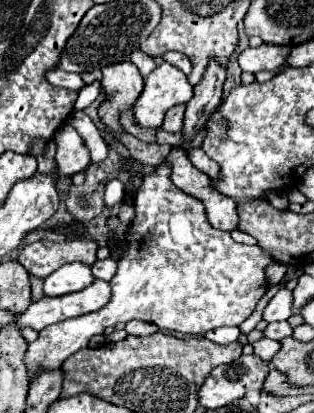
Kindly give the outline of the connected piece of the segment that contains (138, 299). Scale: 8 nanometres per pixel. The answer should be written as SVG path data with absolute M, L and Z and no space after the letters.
M158 166L154 174L146 176L142 186L136 192L134 200L136 218L128 232L128 250L120 260L120 268L116 276L110 280L112 298L110 302L90 314L76 316L72 320L64 320L60 324L52 324L40 332L40 338L28 346L26 366L30 376L34 376L40 368L56 370L62 362L74 352L88 346L94 334L102 334L104 328L124 324L128 320L144 320L152 322L162 330L182 332L182 334L206 334L218 326L238 326L242 324L256 308L260 298L266 292L266 276L264 268L272 262L272 256L258 246L238 244L230 238L228 232L214 230L206 218L204 204L198 198L192 198L180 192L170 176L168 166Z

